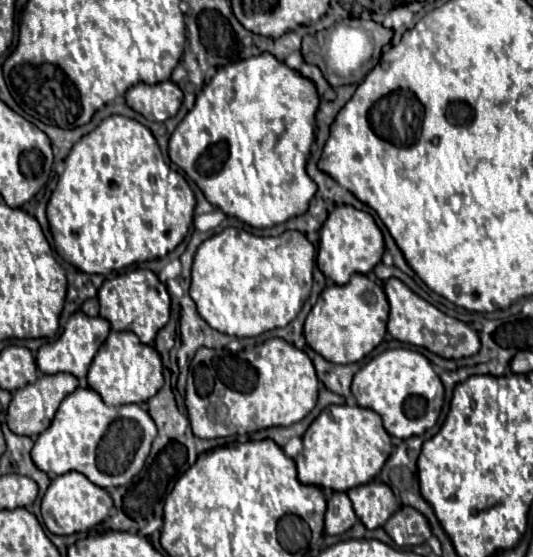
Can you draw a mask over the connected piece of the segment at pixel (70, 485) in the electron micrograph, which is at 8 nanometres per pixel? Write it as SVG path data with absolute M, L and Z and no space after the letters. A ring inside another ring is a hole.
M66 472L66 476L56 476L50 482L42 498L42 520L52 534L66 536L74 532L84 532L94 524L102 522L108 516L110 508L112 498L104 488L98 488L96 484L86 480L86 476L82 476L80 472Z

